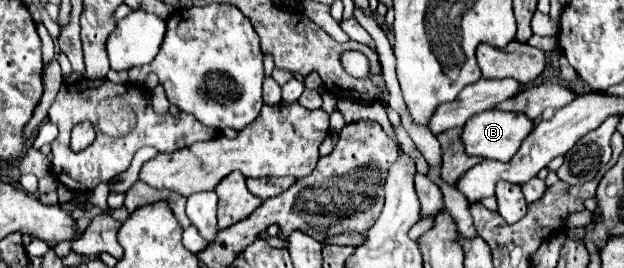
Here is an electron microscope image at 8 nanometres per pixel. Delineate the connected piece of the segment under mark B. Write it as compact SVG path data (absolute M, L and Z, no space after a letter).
M495 108L495 110L485 110L471 116L463 128L461 138L463 138L467 154L509 162L517 154L521 142L527 138L531 130L533 130L533 120L529 120L525 114L513 114L513 112L503 112Z

